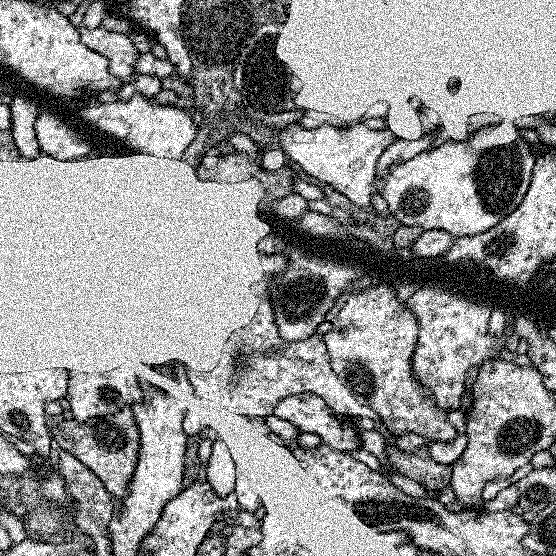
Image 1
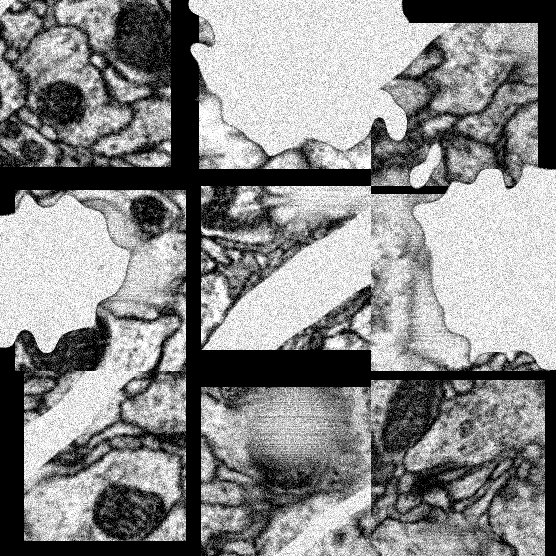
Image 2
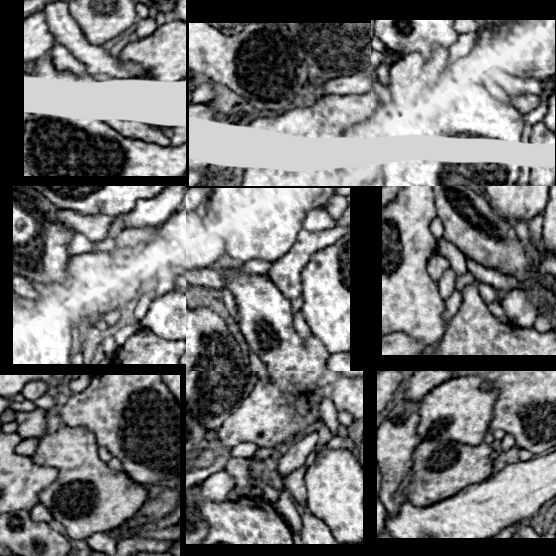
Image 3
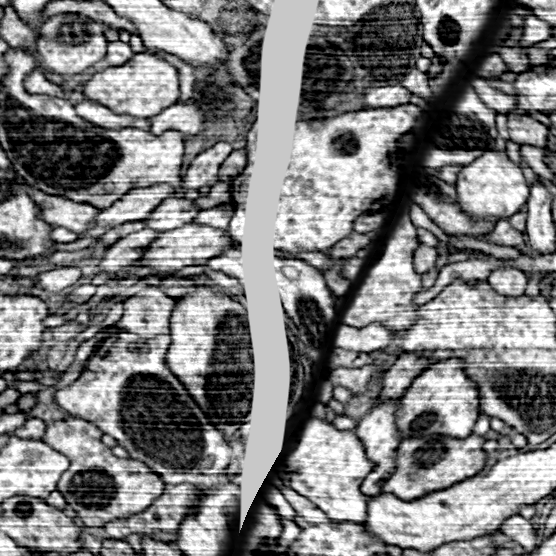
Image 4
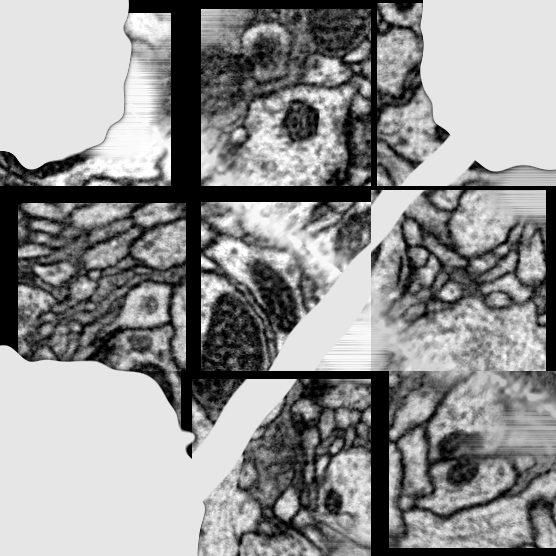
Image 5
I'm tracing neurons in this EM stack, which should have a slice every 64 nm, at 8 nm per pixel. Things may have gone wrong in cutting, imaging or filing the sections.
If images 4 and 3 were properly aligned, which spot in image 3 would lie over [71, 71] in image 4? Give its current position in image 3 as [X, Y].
[99, 44]

